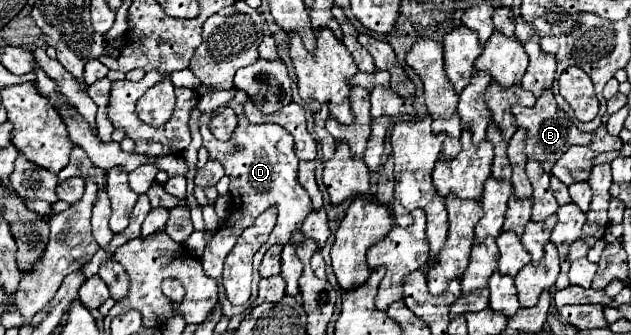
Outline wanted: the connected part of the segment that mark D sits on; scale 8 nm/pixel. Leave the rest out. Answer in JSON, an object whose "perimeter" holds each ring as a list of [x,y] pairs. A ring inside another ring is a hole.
{"perimeter":[[[236,90],[236,96],[232,100],[226,102],[226,106],[230,106],[236,114],[238,114],[238,128],[232,136],[232,140],[228,142],[221,142],[215,138],[208,128],[212,114],[201,113],[199,119],[199,129],[202,136],[202,146],[208,150],[210,160],[218,160],[224,166],[226,176],[230,176],[230,196],[232,196],[232,210],[230,216],[224,220],[224,228],[232,228],[232,230],[216,230],[212,240],[208,242],[202,260],[204,272],[214,278],[218,282],[218,302],[222,304],[222,312],[226,318],[232,318],[236,314],[246,312],[252,302],[256,300],[254,292],[250,296],[250,300],[242,306],[234,306],[226,294],[224,294],[224,286],[222,286],[222,266],[224,266],[224,258],[230,254],[230,250],[234,248],[238,236],[242,234],[242,230],[246,230],[268,206],[276,206],[278,208],[278,222],[268,238],[268,242],[264,244],[264,248],[258,250],[256,254],[256,264],[254,268],[260,266],[262,256],[266,254],[266,250],[274,244],[284,246],[292,232],[298,230],[302,226],[302,222],[308,218],[308,214],[312,212],[312,202],[306,194],[306,190],[298,184],[298,158],[294,154],[294,140],[292,134],[272,122],[266,124],[250,124],[248,118],[244,116],[244,104],[248,100],[248,94],[244,90]]]}

